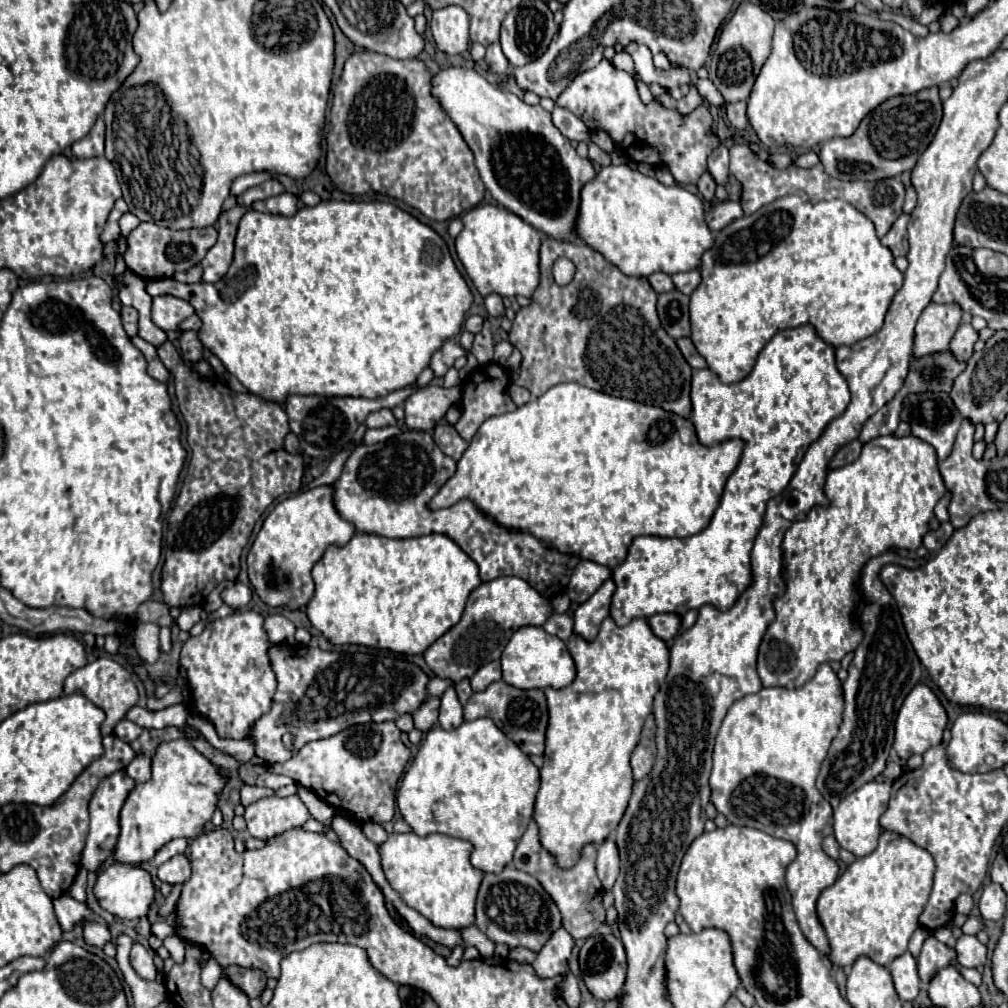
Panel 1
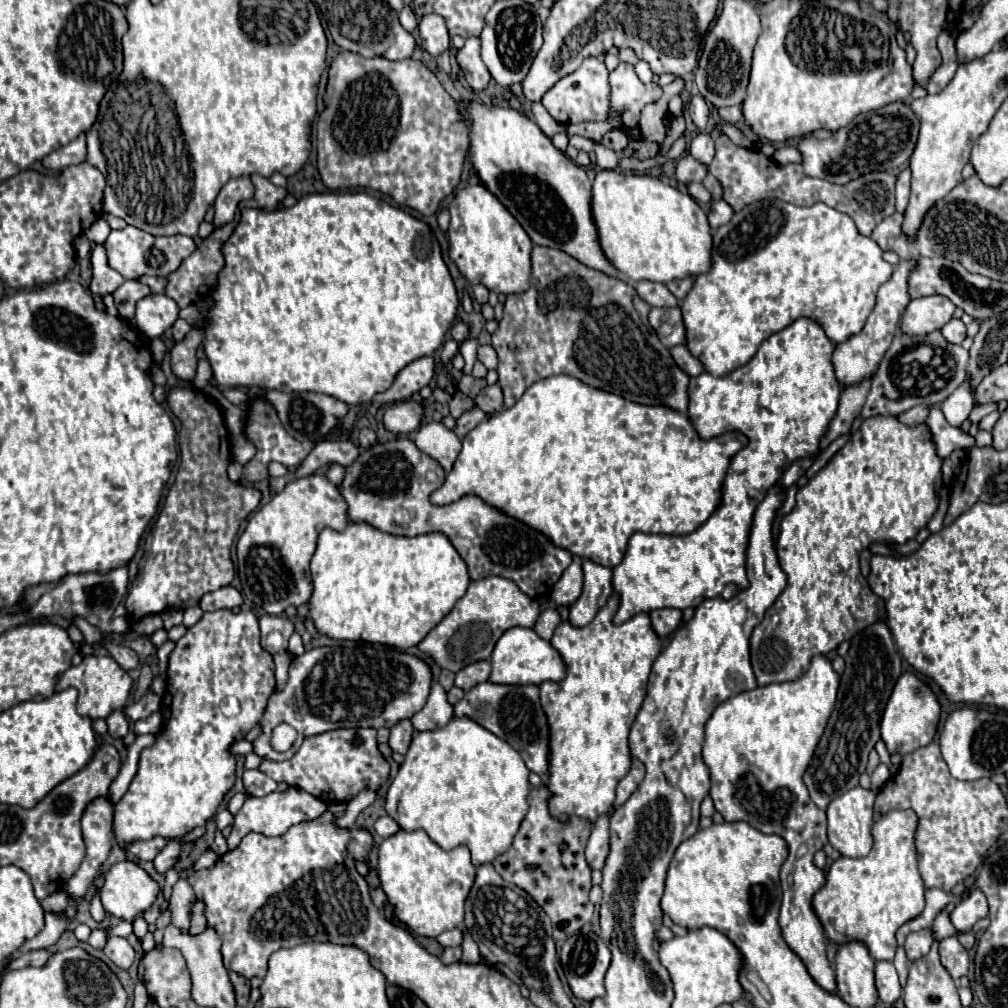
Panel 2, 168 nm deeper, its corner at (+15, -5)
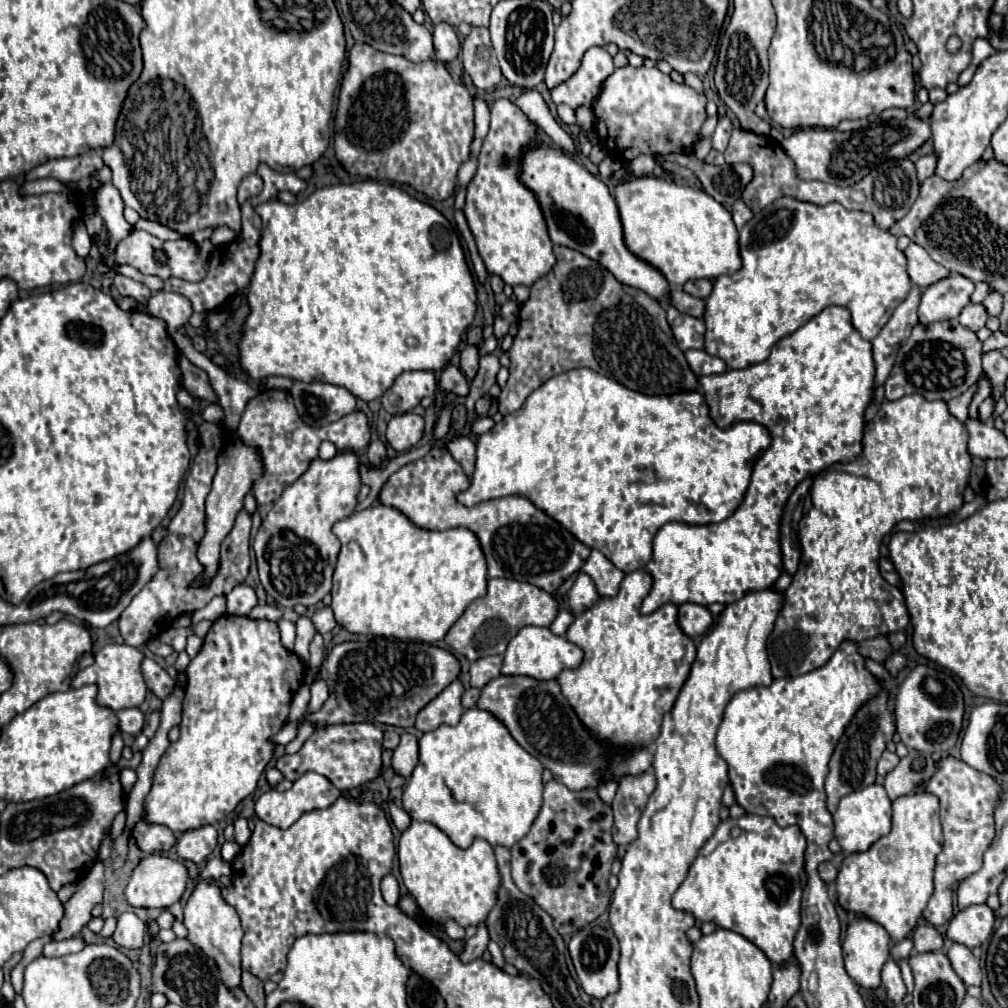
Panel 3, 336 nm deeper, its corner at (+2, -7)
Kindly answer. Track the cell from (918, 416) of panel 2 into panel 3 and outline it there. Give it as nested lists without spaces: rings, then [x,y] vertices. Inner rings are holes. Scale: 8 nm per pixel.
[[[973,383],[973,387],[969,387],[965,393],[961,393],[957,399],[951,399],[949,401],[949,411],[957,417],[957,419],[961,419],[961,421],[965,421],[965,419],[969,419],[969,403],[971,403],[971,399],[973,399],[973,395],[977,393],[977,383]]]

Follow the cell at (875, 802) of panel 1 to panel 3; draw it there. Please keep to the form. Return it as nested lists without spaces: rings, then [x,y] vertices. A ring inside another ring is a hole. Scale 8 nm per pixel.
[[[873,783],[861,791],[853,791],[845,795],[839,803],[837,813],[833,815],[833,821],[835,821],[835,837],[843,853],[849,855],[849,853],[867,851],[879,837],[891,831],[891,799],[887,797],[885,787]]]

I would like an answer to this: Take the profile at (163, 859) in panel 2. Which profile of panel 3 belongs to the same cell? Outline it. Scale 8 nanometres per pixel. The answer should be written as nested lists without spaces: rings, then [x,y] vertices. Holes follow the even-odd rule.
[[[203,825],[191,831],[185,831],[177,841],[177,855],[189,861],[203,861],[217,845],[218,832],[213,825]]]

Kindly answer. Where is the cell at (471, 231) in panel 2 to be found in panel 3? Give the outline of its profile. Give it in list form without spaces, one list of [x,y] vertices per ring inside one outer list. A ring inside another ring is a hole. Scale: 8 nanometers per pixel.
[[[509,99],[493,101],[491,129],[483,141],[479,171],[467,187],[463,211],[487,271],[499,275],[511,287],[519,283],[531,287],[539,277],[547,275],[555,263],[553,243],[549,239],[541,207],[537,207],[537,195],[533,195],[533,191],[529,191],[529,187],[525,187],[519,179],[521,155],[525,155],[525,147],[539,143],[537,123],[533,123]]]

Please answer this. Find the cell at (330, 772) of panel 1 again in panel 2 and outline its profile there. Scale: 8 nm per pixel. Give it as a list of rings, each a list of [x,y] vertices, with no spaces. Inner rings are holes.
[[[336,729],[314,737],[306,737],[292,759],[274,763],[262,761],[260,771],[276,783],[300,787],[324,803],[348,803],[360,791],[378,791],[390,779],[390,765],[378,751],[376,729]]]

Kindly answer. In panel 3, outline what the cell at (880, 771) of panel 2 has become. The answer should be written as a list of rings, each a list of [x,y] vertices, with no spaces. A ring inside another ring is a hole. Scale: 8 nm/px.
[[[885,751],[883,753],[883,757],[879,759],[879,763],[877,763],[877,775],[887,775],[895,765],[899,763],[899,757],[895,755],[895,753],[891,753],[891,751]]]

